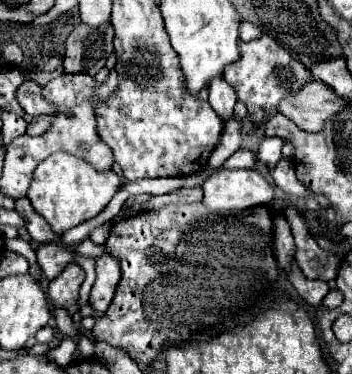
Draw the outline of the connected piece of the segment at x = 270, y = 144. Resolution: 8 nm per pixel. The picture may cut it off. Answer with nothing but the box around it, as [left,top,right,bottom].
[257,137,283,169]

